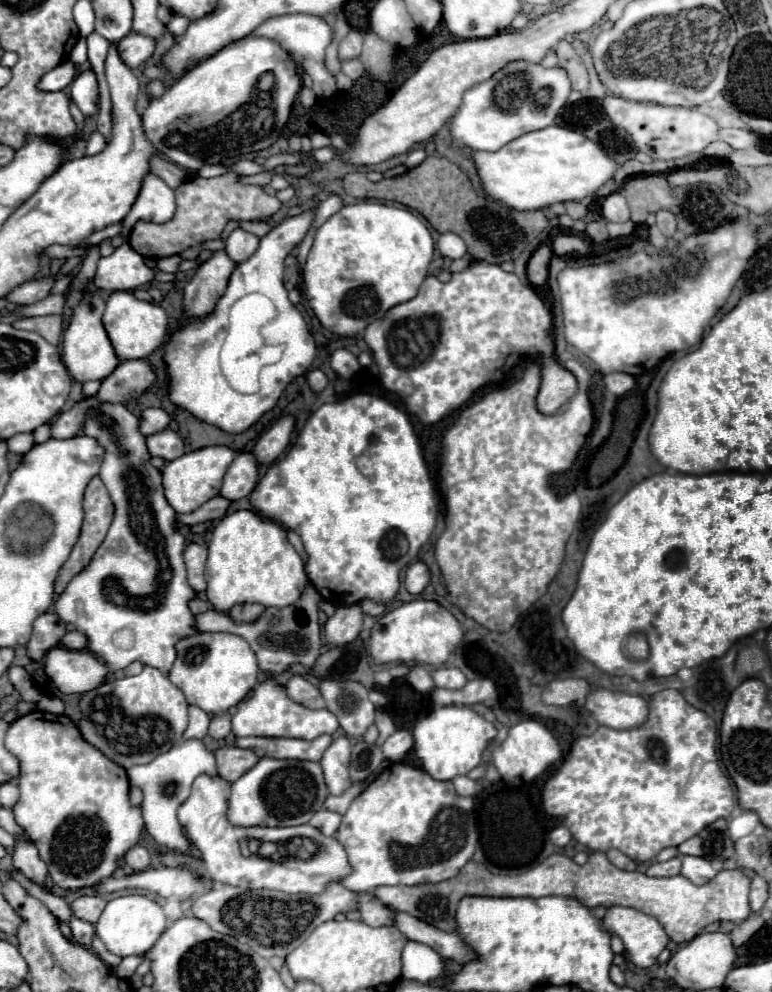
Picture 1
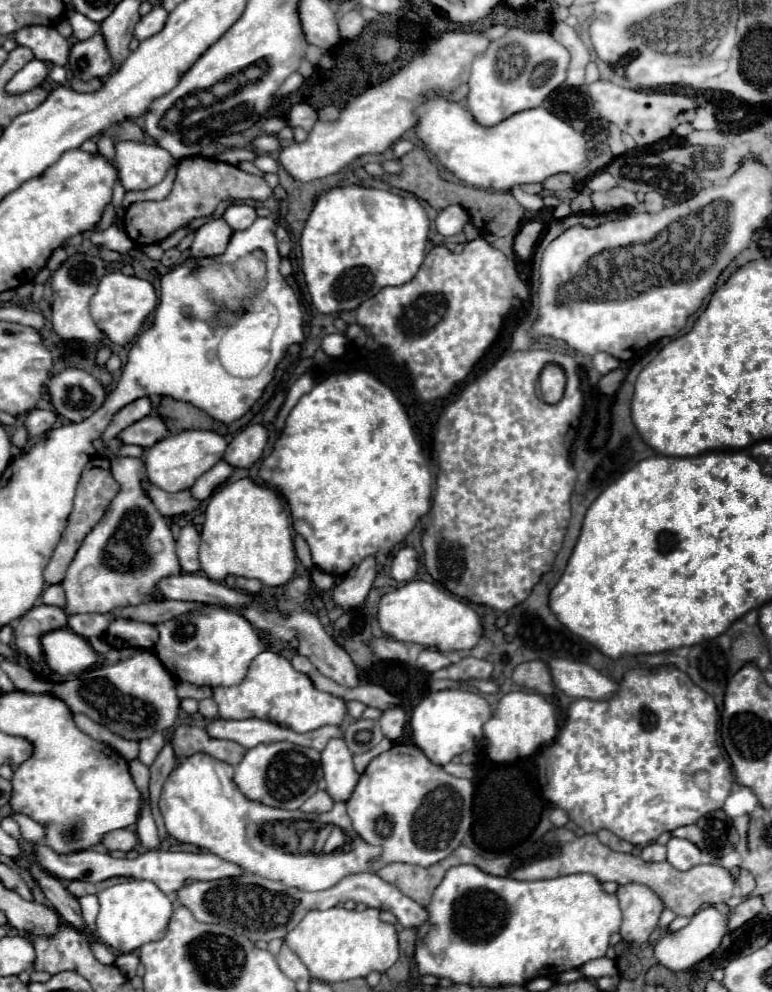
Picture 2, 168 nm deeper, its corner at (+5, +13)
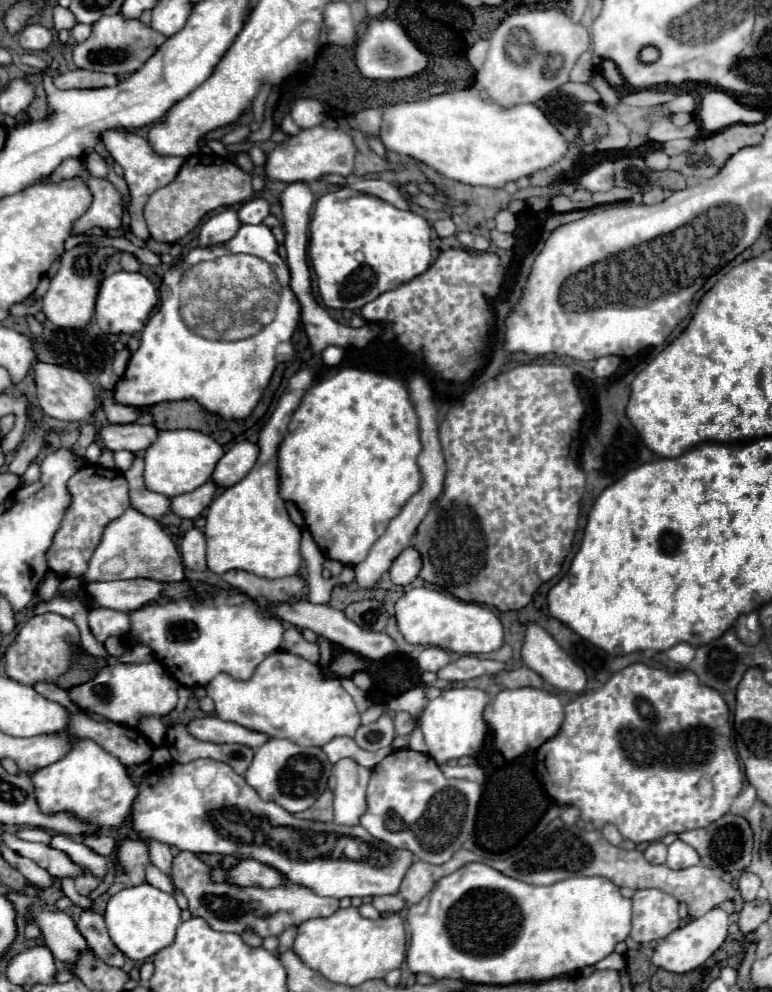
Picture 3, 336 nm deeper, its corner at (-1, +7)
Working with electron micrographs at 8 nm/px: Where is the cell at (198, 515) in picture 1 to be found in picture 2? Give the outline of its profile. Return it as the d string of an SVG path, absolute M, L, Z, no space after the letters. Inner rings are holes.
M143 481L143 489L163 517L181 515L181 513L187 513L187 511L193 511L195 507L199 507L199 501L195 501L189 491L165 493L163 489L157 489L157 485L153 485L149 481Z

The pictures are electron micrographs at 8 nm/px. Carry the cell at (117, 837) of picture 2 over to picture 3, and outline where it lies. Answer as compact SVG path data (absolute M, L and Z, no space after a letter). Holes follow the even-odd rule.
M87 835L85 837L85 845L91 847L95 853L107 857L107 855L113 855L115 849L117 849L117 841L113 837L107 837L107 835Z

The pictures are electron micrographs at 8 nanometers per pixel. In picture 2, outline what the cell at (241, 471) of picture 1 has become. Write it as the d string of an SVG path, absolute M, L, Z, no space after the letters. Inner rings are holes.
M219 461L217 465L213 465L213 469L209 469L205 475L201 475L193 487L191 487L191 495L197 501L205 501L211 497L211 493L223 483L227 481L227 477L233 473L233 467L225 461Z

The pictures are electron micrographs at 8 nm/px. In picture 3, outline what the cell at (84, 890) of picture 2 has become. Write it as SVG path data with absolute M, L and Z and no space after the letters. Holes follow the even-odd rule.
M81 875L79 879L75 879L75 887L81 895L89 895L93 889L97 889L99 879L95 875Z

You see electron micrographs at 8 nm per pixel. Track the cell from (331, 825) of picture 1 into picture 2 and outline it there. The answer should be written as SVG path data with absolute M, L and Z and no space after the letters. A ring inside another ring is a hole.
M317 791L313 797L309 797L309 801L305 801L305 805L301 805L301 811L305 813L325 813L333 809L333 799L325 793L325 791Z

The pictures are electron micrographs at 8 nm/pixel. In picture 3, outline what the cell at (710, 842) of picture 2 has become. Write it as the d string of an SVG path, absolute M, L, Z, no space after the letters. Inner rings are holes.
M723 815L715 823L705 829L693 829L679 835L681 841L689 843L701 857L707 867L733 871L733 869L747 869L751 863L751 849L753 849L753 833L747 819L739 815ZM741 853L741 855L739 855Z

